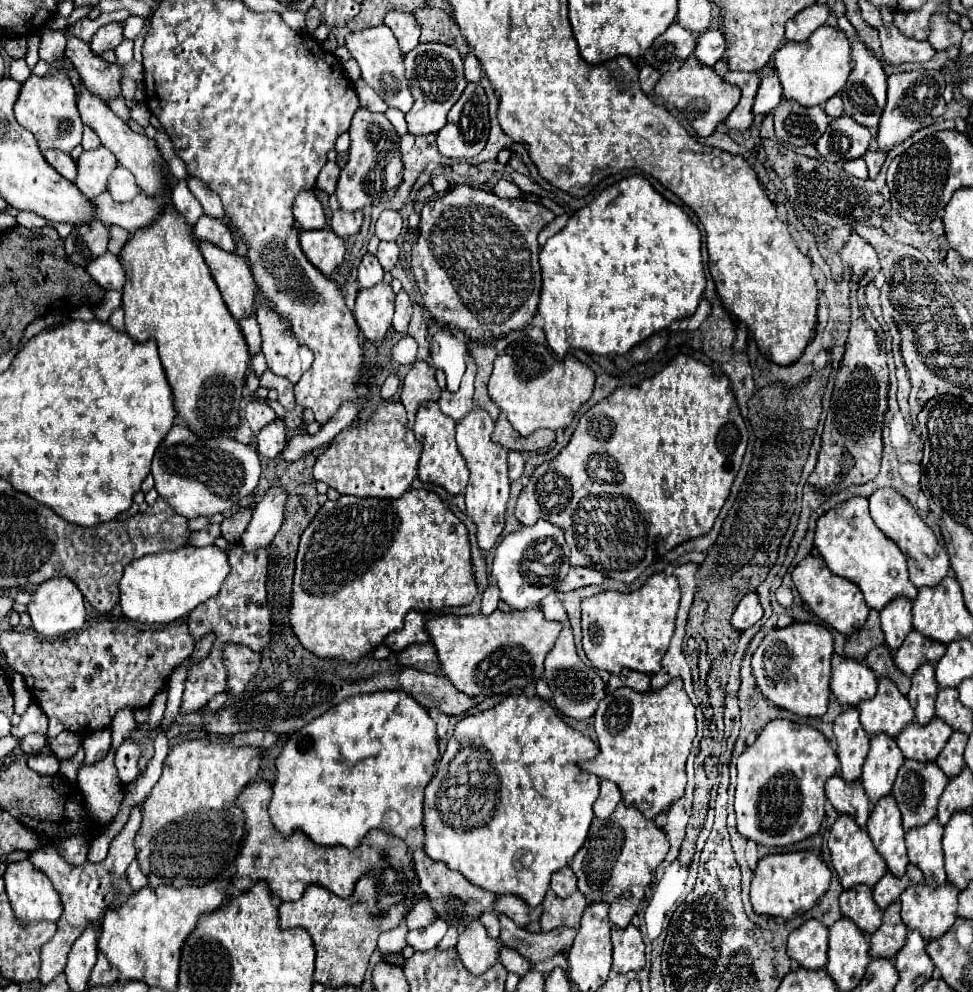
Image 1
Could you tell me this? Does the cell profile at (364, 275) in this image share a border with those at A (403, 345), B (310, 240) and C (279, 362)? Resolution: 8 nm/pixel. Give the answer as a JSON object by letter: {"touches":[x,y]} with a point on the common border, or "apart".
{"A":"apart","B":"apart","C":"apart"}

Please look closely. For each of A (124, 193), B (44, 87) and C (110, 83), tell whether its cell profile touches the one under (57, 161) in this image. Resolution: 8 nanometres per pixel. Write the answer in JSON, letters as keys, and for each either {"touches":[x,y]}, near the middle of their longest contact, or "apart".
{"A":"apart","B":{"touches":[57,150]},"C":"apart"}

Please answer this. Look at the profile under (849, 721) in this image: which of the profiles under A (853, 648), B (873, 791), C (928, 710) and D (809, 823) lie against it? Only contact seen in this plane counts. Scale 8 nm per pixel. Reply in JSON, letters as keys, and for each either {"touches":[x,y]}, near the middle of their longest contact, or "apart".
{"A":"apart","B":{"touches":[865,758]},"C":"apart","D":{"touches":[837,756]}}

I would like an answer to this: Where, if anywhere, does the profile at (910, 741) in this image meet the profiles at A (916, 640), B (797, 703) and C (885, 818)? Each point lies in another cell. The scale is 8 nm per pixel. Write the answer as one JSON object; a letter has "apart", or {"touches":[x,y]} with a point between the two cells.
{"A":"apart","B":"apart","C":"apart"}

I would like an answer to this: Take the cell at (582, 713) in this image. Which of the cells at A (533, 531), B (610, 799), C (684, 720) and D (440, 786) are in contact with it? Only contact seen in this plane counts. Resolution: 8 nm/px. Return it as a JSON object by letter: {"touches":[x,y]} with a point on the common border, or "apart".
{"A":{"touches":[545,597]},"B":"apart","C":{"touches":[598,704]},"D":{"touches":[557,710]}}

